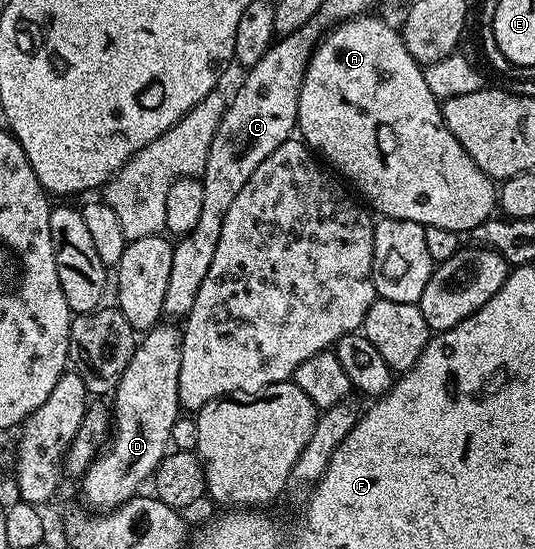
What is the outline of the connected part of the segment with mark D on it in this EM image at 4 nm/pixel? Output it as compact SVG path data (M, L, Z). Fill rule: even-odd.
M159 324L145 331L137 339L132 360L128 360L128 368L124 368L124 376L120 376L118 386L112 391L112 429L108 445L99 453L85 474L81 475L82 498L85 505L94 512L114 510L129 502L139 493L142 485L149 483L154 476L154 469L160 460L171 449L170 437L172 424L180 417L178 404L178 385L180 384L180 356L182 355L182 331L176 325Z

